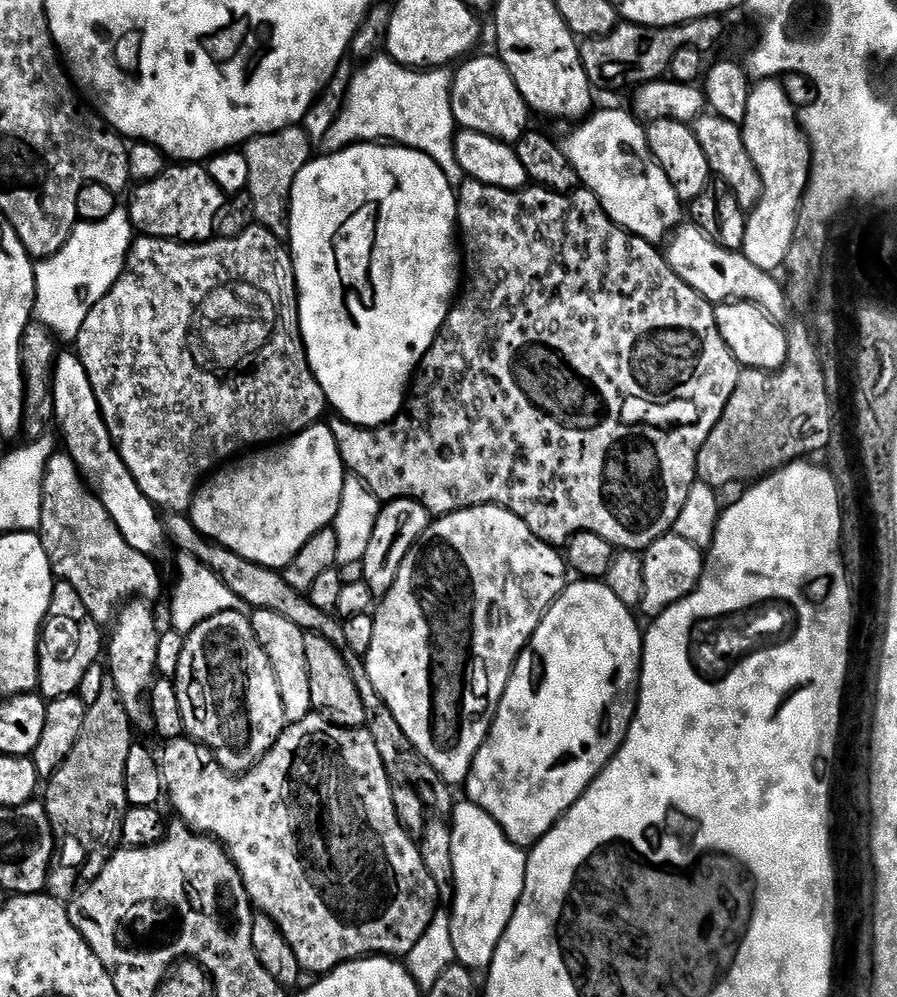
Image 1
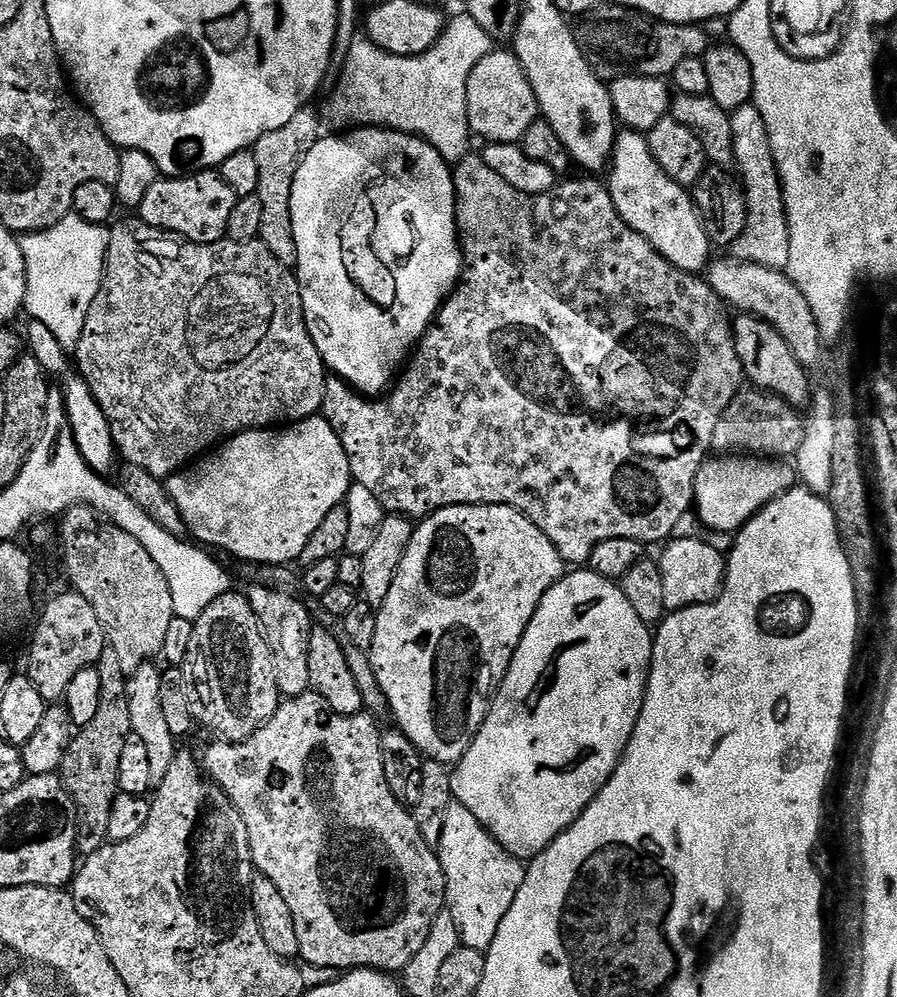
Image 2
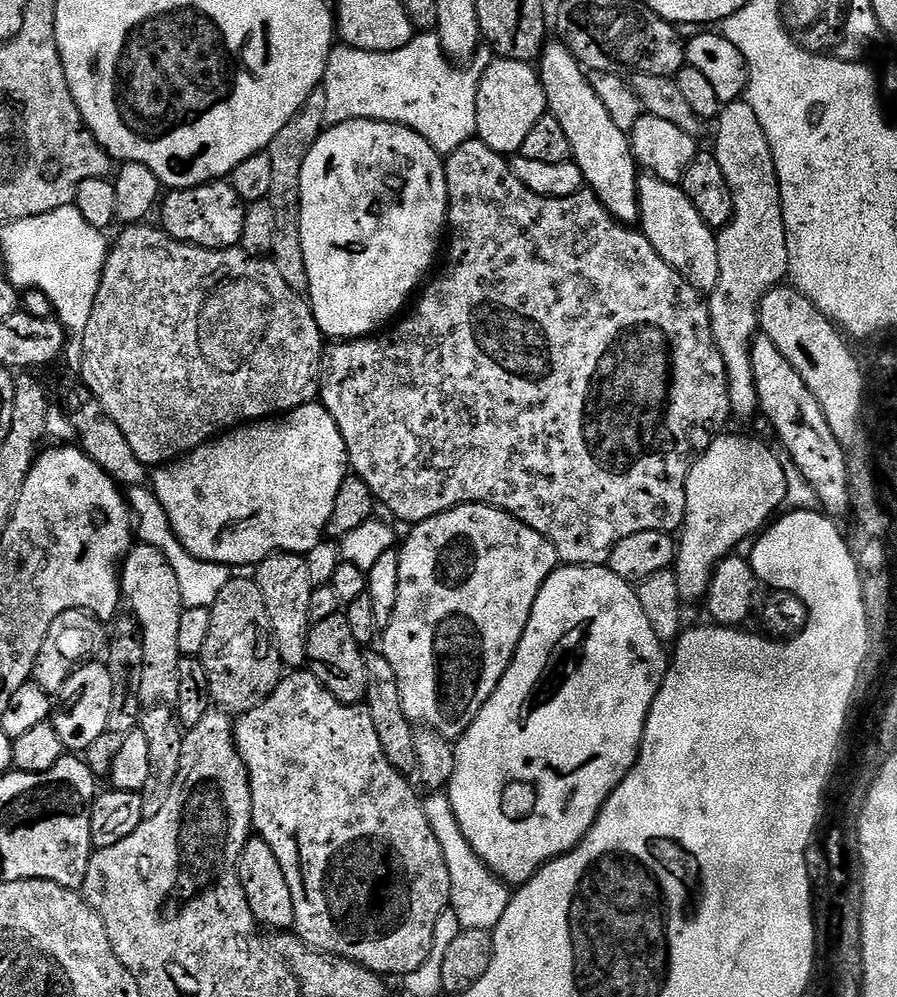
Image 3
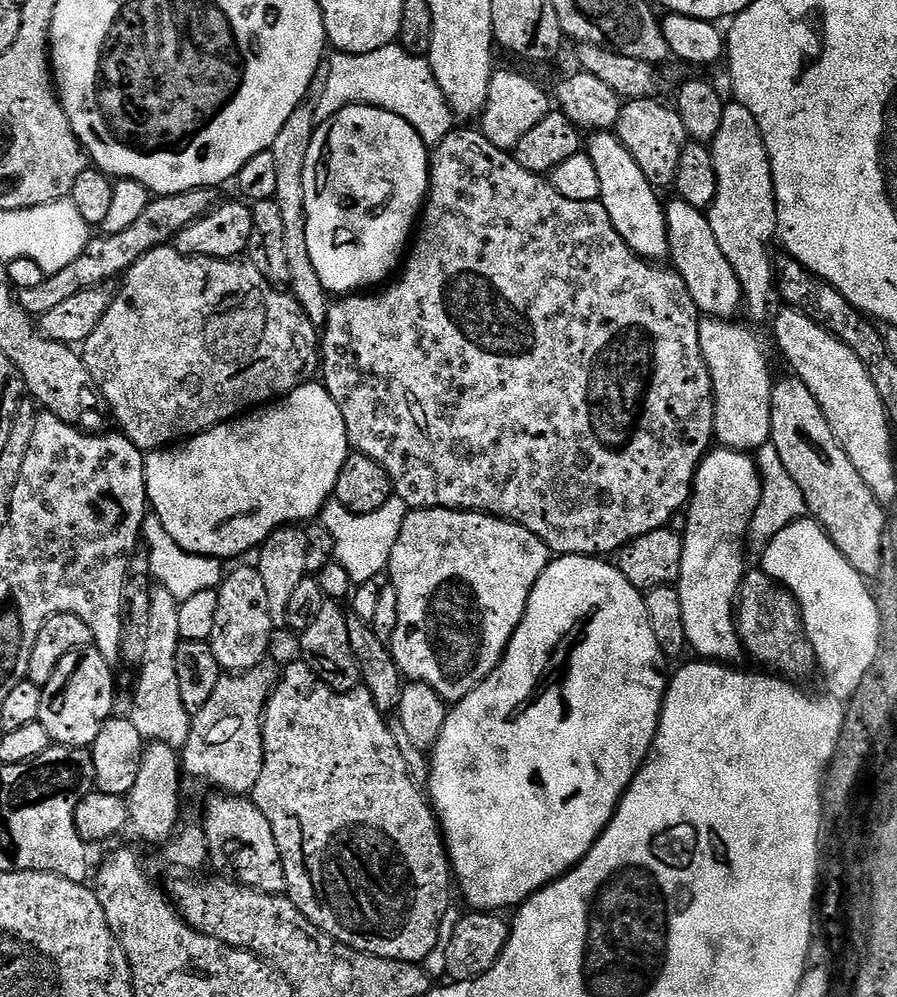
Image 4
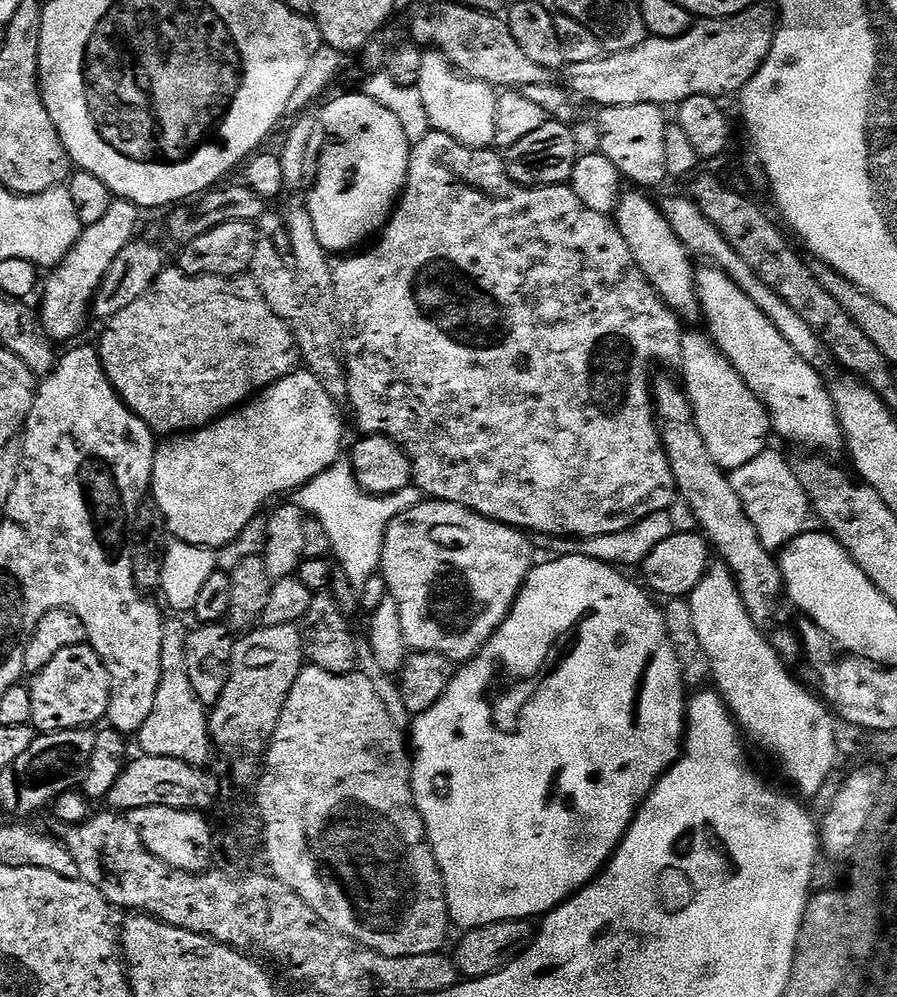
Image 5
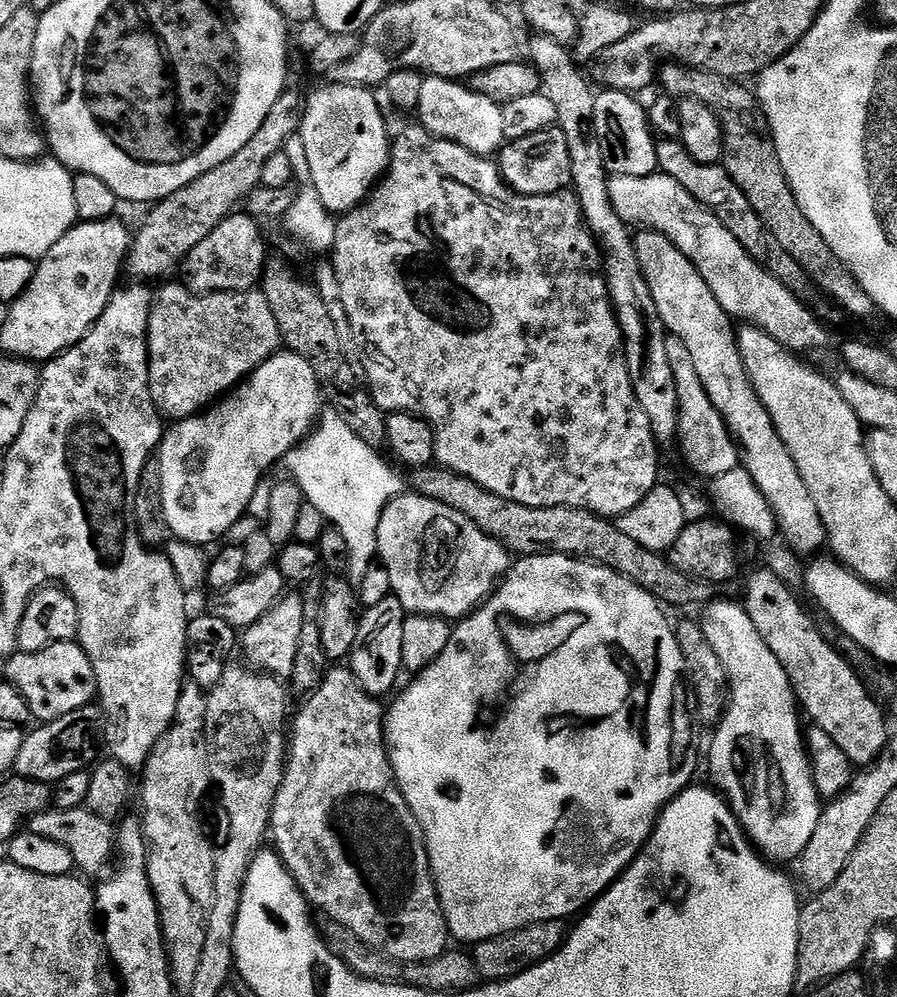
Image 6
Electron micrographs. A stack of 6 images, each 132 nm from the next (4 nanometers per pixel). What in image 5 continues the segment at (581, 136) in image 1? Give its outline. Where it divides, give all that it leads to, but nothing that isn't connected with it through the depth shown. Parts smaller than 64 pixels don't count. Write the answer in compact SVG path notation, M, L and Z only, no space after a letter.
M715 266L697 267L696 293L702 320L705 325L708 323L707 331L710 333L712 341L724 357L732 363L734 370L738 370L738 374L744 379L746 386L750 386L752 393L764 404L764 408L768 411L771 431L775 435L777 432L782 439L789 440L792 444L801 444L804 450L841 447L842 433L838 414L832 401L829 385L827 383L824 385L824 380L820 377L821 369L806 362L806 358L802 358L798 354L798 350L794 350L794 346L790 346L790 342L786 342L786 338L782 338L782 334L778 334L778 330L770 322L770 318L766 318L766 314L762 314L762 310L758 310L758 306L754 306L754 302L750 302L748 295L722 269Z

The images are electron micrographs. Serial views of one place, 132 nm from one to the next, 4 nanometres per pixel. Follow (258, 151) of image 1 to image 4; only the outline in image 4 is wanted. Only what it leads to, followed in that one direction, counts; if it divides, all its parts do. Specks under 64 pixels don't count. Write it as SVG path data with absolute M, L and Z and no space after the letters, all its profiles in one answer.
M327 63L318 66L314 74L314 82L310 82L308 96L300 103L298 110L286 118L286 126L278 130L278 138L274 138L271 152L278 170L278 190L274 197L278 210L282 210L282 227L286 234L286 262L290 262L290 292L302 306L306 318L316 329L323 330L328 321L330 294L322 286L322 278L318 278L318 270L314 270L314 262L310 262L310 249L306 246L306 186L304 171L306 170L306 154L310 154L310 142L318 127L316 107L318 98L322 98L326 90L326 78L330 78Z

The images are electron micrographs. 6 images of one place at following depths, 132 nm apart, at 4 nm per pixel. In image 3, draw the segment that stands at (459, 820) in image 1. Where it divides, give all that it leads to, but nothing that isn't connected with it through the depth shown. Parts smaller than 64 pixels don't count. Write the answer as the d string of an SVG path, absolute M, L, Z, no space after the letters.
M433 791L423 797L423 802L430 830L434 830L434 838L438 838L438 846L442 846L442 858L446 858L446 870L450 870L450 907L458 914L458 922L463 929L491 932L498 922L502 922L502 914L506 914L510 899L509 885L499 880L482 862L482 858L474 854L470 842L466 842L466 834L462 834L462 826L458 826L447 791Z

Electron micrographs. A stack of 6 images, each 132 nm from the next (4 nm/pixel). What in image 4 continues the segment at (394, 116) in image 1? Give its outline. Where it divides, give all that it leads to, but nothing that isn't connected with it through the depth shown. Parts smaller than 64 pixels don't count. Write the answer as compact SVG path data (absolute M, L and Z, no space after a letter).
M396 42L370 54L336 52L333 57L327 61L330 78L326 78L326 90L322 98L318 98L317 125L334 118L338 110L359 102L398 114L398 118L410 122L410 126L418 130L422 142L429 146L440 144L453 132L452 107L446 102L442 86L438 86L434 70L425 57L410 54Z

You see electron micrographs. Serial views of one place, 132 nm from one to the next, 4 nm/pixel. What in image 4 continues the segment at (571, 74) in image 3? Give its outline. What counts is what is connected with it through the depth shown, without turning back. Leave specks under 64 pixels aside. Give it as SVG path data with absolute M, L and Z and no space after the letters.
M615 131L593 132L586 140L586 154L590 162L594 162L594 174L598 174L600 187L600 204L606 206L606 214L610 214L610 222L614 222L614 230L622 234L626 246L634 250L643 260L664 262L668 254L668 223L666 208L660 204L661 193L642 174L638 162L630 158L630 150L622 146Z

